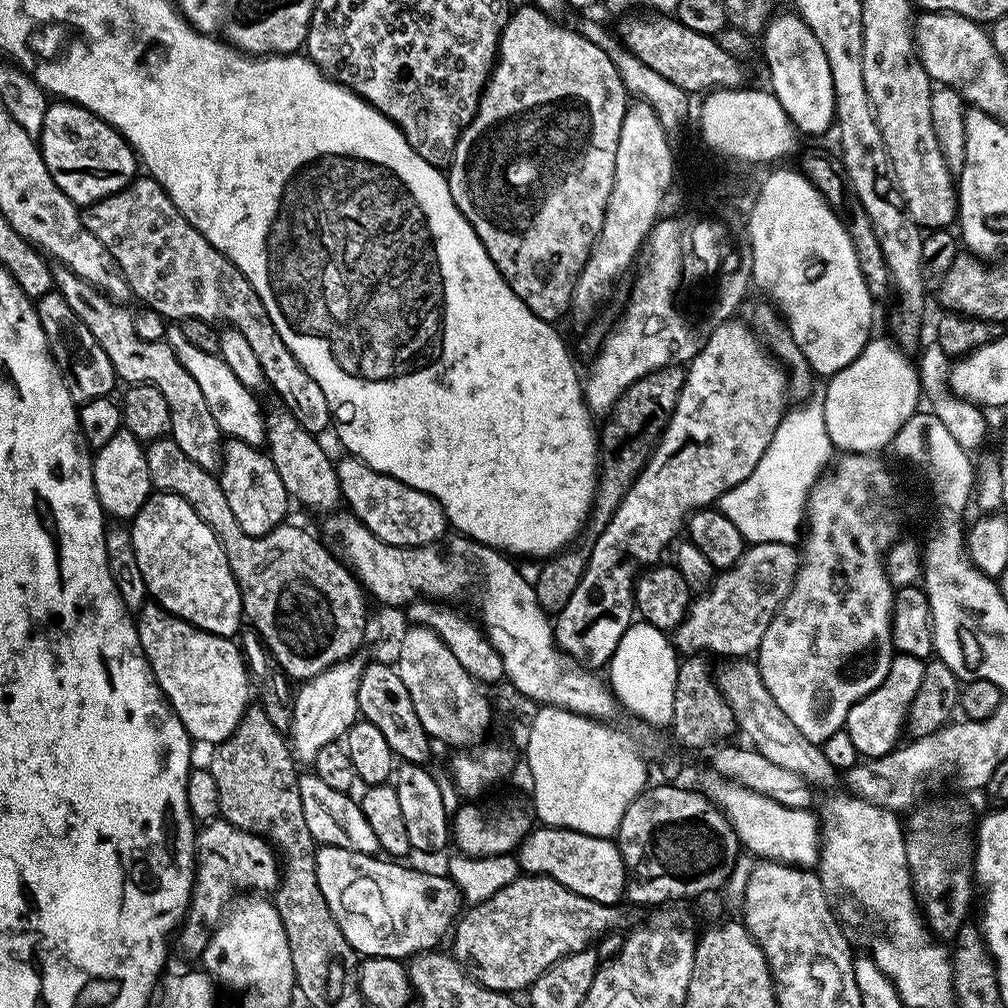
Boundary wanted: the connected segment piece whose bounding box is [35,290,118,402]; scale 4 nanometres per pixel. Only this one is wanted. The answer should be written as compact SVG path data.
M53 290L47 292L41 300L35 301L35 306L38 322L42 322L48 347L52 349L52 357L56 359L57 366L68 381L73 400L83 402L103 396L111 397L112 387L118 384L116 371L112 368L110 358L106 358L106 350L98 346L98 338L94 338L94 334L86 330L78 314L70 310L70 302L66 302L66 298L62 298L60 292Z

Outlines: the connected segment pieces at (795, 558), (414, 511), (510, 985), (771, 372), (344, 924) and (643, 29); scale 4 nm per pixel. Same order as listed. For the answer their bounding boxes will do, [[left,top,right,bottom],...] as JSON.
[[674,542,802,658],[336,455,445,548],[450,874,623,993],[554,318,790,670],[316,846,462,961],[622,14,745,94]]

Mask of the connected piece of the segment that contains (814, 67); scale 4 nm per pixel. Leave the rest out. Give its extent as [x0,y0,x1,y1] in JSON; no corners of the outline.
[764,11,834,136]

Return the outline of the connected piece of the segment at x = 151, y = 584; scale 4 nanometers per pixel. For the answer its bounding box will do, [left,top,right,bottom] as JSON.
[130,491,244,637]

